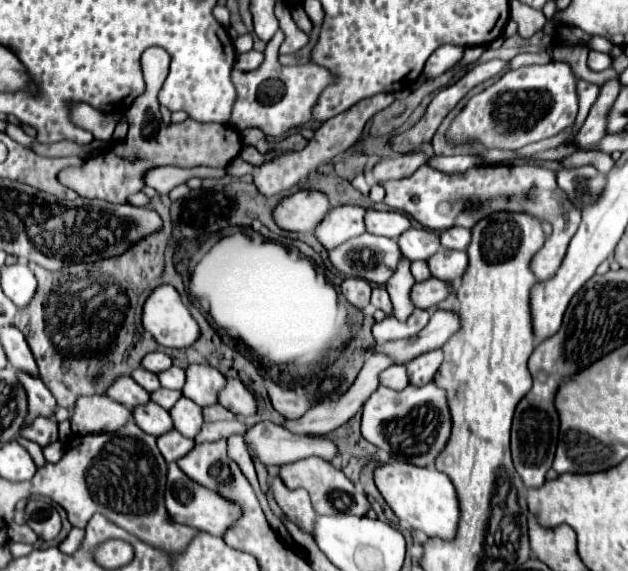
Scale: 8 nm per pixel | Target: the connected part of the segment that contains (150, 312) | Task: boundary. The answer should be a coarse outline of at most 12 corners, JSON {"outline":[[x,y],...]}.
{"outline":[[171,285],[147,297],[143,327],[163,347],[191,347],[201,329]]}

